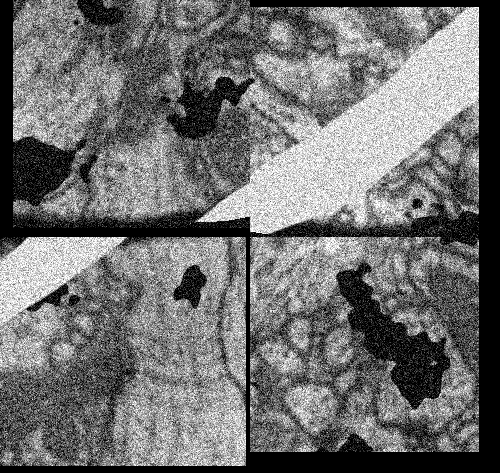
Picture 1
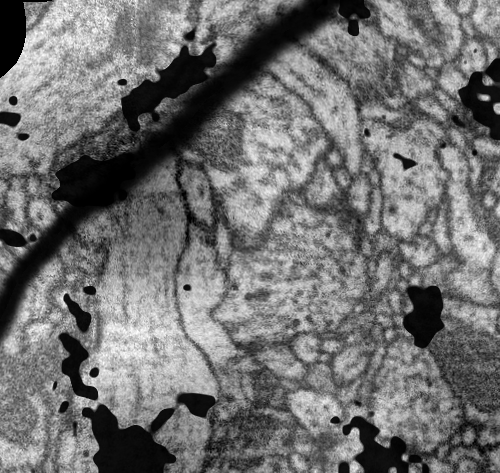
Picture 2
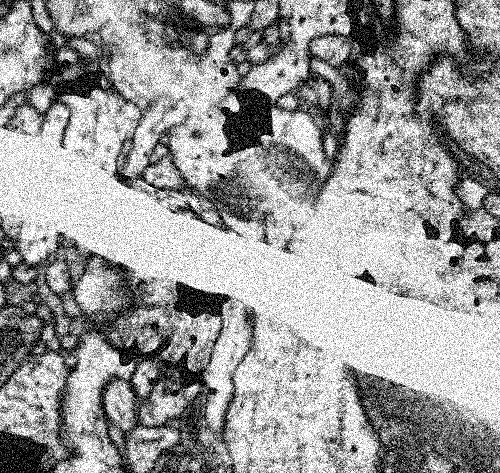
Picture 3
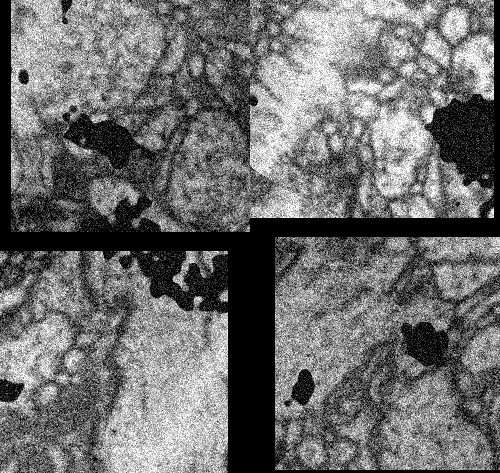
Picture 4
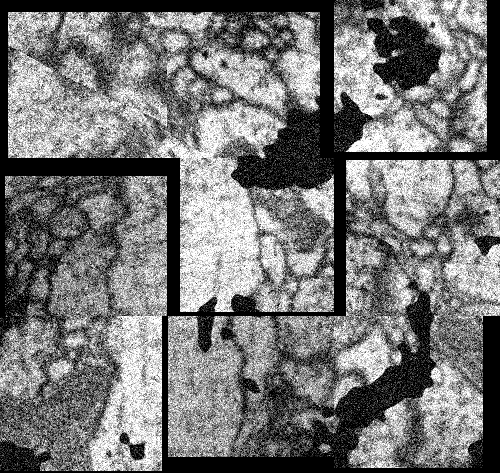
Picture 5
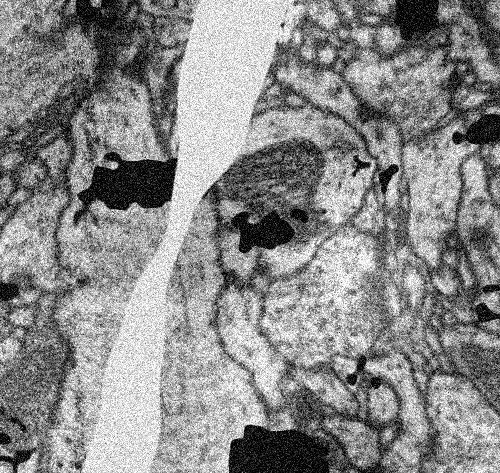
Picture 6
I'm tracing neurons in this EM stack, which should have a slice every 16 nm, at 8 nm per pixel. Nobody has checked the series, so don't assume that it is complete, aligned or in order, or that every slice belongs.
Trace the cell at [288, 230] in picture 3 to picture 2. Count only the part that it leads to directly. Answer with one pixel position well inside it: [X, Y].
[194, 182]

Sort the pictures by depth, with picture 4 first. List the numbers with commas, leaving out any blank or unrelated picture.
4, 2, 1, 6, 5, 3

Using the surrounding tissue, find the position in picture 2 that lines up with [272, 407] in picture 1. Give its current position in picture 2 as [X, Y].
[269, 403]

